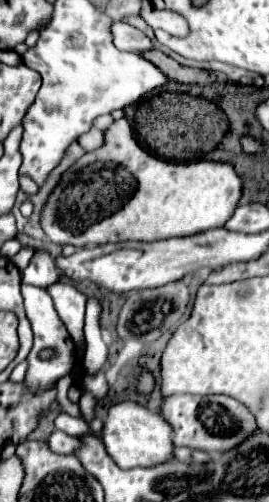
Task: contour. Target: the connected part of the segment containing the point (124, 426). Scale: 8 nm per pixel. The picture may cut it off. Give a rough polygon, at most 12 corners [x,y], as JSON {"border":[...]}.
{"border":[[135,401],[109,409],[107,453],[121,469],[173,459],[171,425]]}

